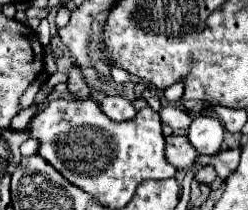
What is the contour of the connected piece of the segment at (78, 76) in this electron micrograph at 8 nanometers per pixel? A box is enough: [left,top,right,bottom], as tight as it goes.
[67,65,91,99]

